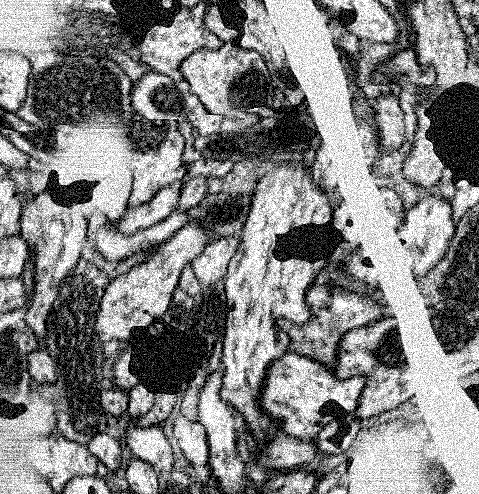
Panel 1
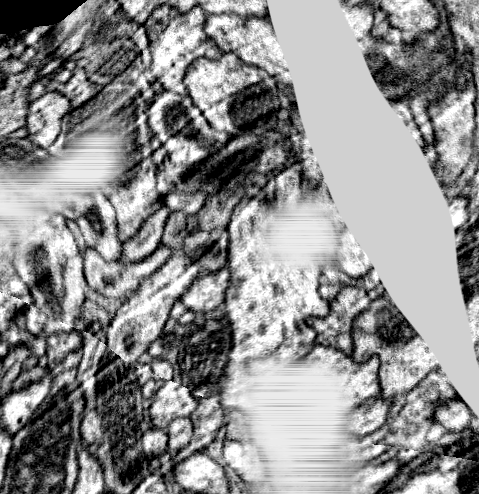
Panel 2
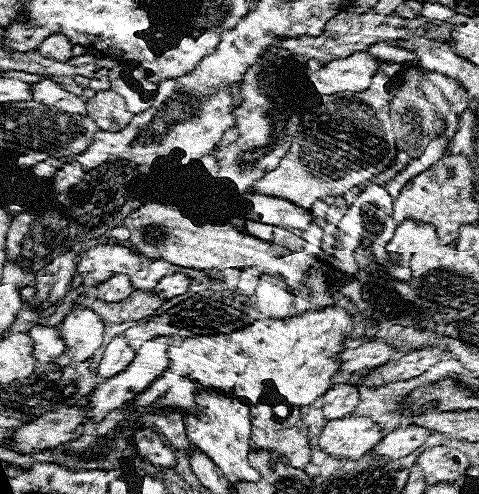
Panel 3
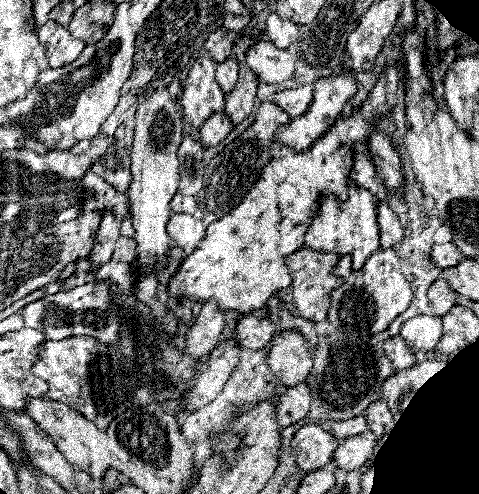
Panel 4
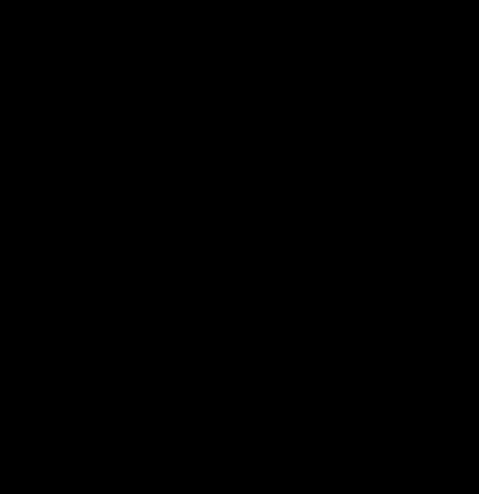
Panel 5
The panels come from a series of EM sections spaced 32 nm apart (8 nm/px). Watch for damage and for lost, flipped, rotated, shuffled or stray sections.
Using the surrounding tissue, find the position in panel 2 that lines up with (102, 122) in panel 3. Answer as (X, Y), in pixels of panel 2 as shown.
(71, 364)

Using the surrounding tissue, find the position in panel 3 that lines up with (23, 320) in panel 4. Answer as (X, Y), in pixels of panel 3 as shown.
(385, 196)

